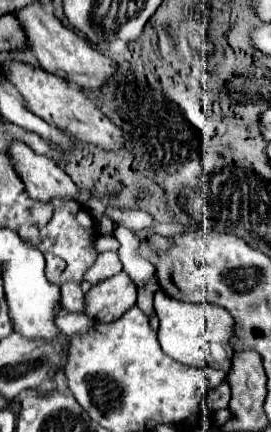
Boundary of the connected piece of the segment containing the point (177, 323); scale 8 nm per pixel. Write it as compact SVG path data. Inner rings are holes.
M159 290L154 296L154 309L159 318L159 344L173 360L195 366L195 368L215 368L227 374L231 372L231 348L227 344L233 328L233 318L227 310L211 304L183 304Z

